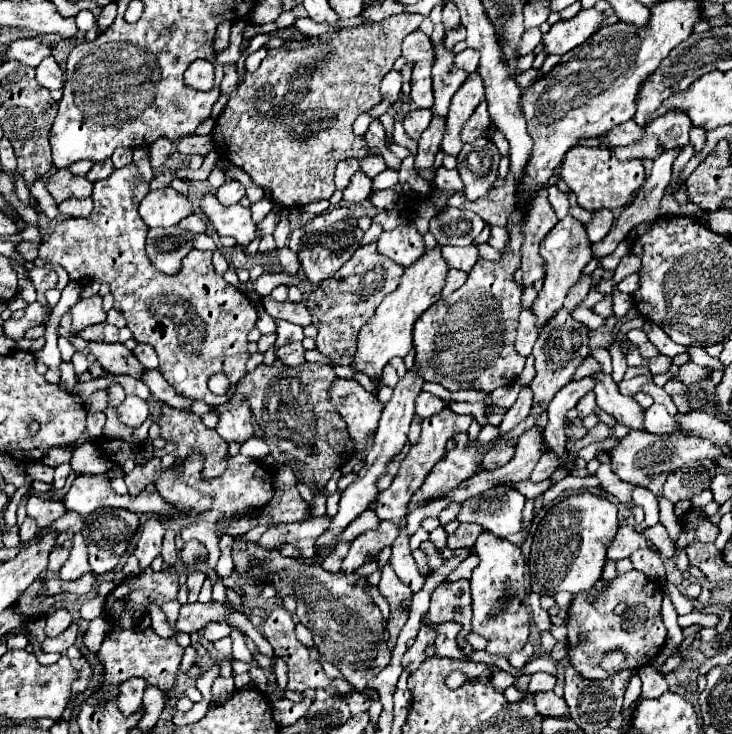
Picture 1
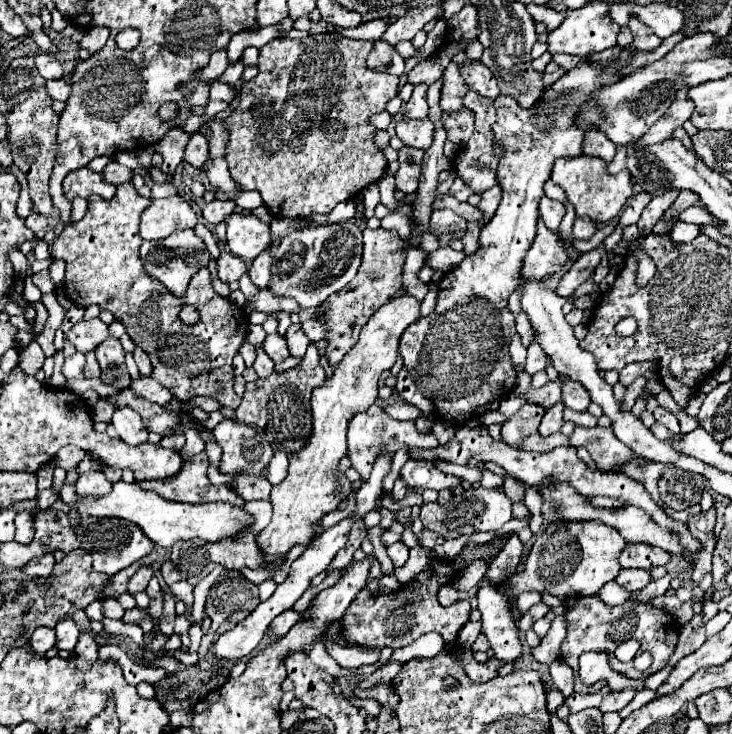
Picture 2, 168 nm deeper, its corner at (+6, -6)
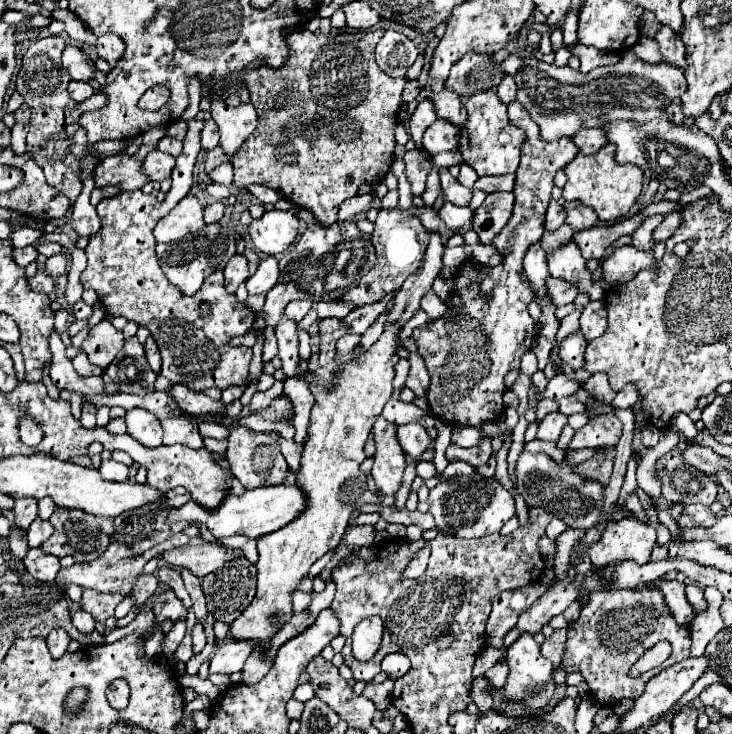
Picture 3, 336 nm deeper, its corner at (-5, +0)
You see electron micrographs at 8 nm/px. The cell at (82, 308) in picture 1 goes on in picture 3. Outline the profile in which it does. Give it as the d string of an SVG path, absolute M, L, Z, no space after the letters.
M100 321L90 329L90 335L82 343L82 351L88 355L92 365L106 369L124 345L124 335L110 321Z

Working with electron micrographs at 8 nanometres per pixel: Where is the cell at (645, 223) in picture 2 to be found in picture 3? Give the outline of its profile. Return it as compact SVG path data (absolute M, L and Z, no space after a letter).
M620 247L616 249L608 259L602 263L602 275L606 283L620 285L636 277L638 271L654 267L654 255L652 251L640 251L636 247Z

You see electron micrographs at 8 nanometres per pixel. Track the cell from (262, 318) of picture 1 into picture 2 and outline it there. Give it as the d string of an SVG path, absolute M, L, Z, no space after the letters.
M262 345L256 349L256 360L253 364L259 378L264 379L268 377L274 371L275 363L264 352Z

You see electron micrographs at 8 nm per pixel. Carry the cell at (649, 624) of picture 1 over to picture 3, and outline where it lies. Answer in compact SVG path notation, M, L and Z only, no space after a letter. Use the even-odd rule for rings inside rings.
M644 585L644 587L638 587L638 589L622 589L622 591L616 591L616 593L596 593L596 591L592 591L588 595L588 599L584 601L584 605L582 605L580 617L574 623L568 625L568 641L566 641L566 649L564 649L562 661L560 661L560 669L564 669L566 673L572 673L572 671L582 673L582 677L590 685L592 697L600 705L616 705L624 697L636 699L644 691L644 685L654 675L658 675L662 669L668 669L668 667L684 661L688 655L690 655L690 635L688 635L688 631L680 629L676 625L676 621L672 617L672 611L668 609L660 589L656 589L654 585ZM662 639L670 641L670 645L672 645L670 659L664 661L660 667L644 673L638 679L628 677L630 667L644 655L644 651L654 647Z

